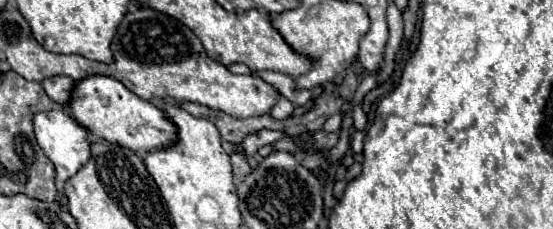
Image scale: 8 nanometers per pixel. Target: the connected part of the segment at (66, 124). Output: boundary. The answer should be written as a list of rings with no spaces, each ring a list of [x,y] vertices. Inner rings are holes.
[[[52,109],[52,111],[44,111],[44,113],[36,113],[34,119],[34,135],[42,147],[42,151],[46,153],[46,157],[54,163],[56,167],[56,187],[58,187],[58,193],[62,197],[62,203],[66,203],[66,197],[64,197],[64,183],[82,167],[86,165],[88,157],[90,157],[90,135],[84,127],[80,127],[76,121],[72,121],[72,117],[68,115],[68,111],[64,109]]]

